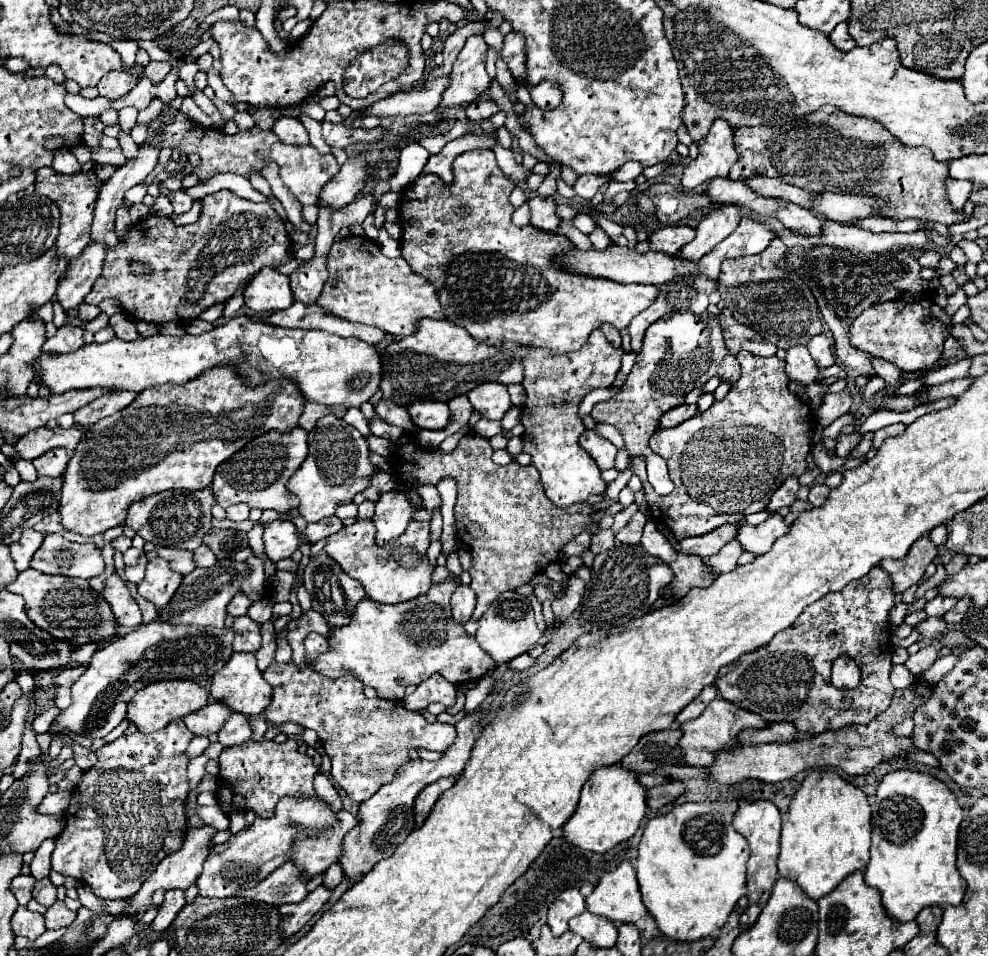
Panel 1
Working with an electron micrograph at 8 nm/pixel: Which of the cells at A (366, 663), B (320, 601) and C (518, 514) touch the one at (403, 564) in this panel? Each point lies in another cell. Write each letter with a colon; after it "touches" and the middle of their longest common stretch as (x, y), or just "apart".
A: touches (401, 601)
B: touches (346, 572)
C: apart

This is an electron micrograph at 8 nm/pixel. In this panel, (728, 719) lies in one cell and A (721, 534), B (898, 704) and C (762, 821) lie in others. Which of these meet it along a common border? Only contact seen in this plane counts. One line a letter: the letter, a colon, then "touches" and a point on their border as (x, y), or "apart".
A: apart
B: touches (719, 752)
C: apart

